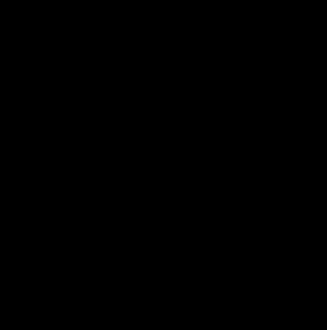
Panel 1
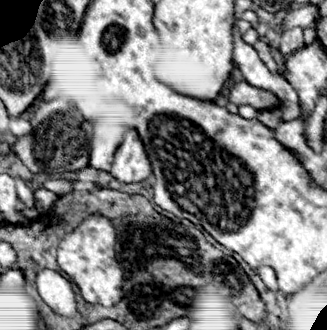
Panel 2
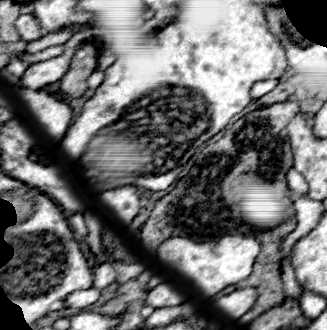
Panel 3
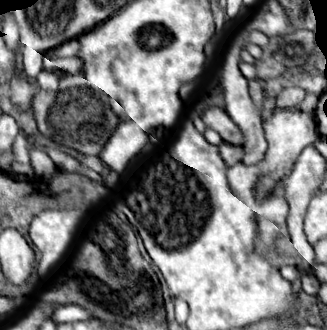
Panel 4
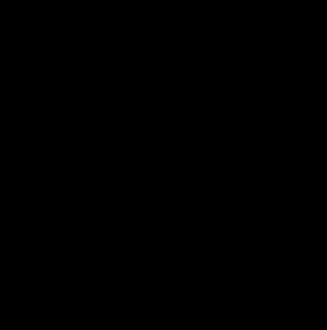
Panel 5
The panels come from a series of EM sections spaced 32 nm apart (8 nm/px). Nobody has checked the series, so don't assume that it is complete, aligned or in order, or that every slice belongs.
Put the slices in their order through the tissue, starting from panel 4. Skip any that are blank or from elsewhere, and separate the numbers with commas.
4, 2, 3

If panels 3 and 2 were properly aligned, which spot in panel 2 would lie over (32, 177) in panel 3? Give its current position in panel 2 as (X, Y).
(88, 30)

